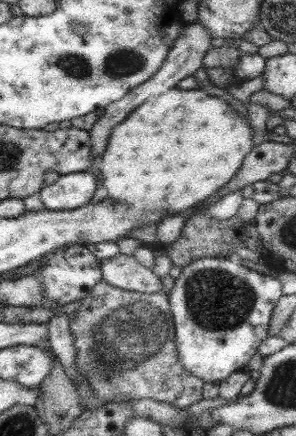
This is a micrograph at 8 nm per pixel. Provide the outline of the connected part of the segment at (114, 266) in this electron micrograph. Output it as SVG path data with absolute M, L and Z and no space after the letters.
M117 254L101 260L103 281L116 288L154 294L162 292L163 286L159 276L142 266L133 256Z

